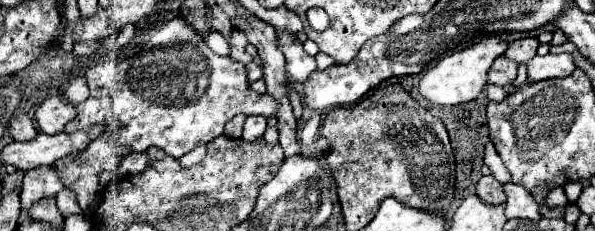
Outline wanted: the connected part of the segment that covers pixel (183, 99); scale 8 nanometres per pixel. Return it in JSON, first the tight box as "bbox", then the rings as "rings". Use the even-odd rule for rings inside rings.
{"bbox":[58,19,280,211],"rings":[[[178,19],[166,21],[152,33],[140,53],[120,63],[106,61],[88,69],[86,81],[92,97],[110,97],[112,117],[120,123],[116,123],[114,131],[112,125],[108,125],[100,139],[92,141],[76,161],[58,171],[62,183],[76,193],[82,211],[90,211],[99,203],[98,193],[103,188],[98,187],[98,173],[110,169],[112,157],[118,157],[118,147],[128,147],[132,151],[158,147],[170,157],[182,157],[196,145],[222,135],[224,125],[234,115],[276,117],[280,107],[272,95],[258,95],[250,89],[242,63],[216,55],[194,29],[188,27],[188,39],[178,39]]]}

